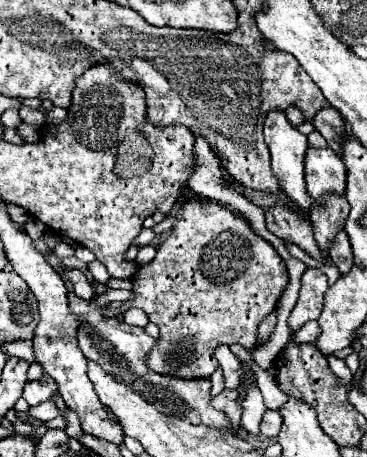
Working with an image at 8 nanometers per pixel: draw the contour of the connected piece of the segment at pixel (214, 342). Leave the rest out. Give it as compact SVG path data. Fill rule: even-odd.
M192 198L182 206L178 222L158 248L156 258L150 264L140 266L134 282L136 286L132 290L136 292L136 298L124 302L120 312L142 308L150 322L160 328L156 348L152 348L148 356L148 368L180 378L208 378L218 368L218 360L214 358L216 346L236 342L246 350L256 346L256 328L280 300L280 294L288 284L288 272L286 262L278 256L274 246L260 238L250 224L236 216L226 204L210 198Z

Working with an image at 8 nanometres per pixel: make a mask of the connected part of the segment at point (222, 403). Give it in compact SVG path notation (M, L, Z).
M222 390L218 396L214 396L210 400L210 406L224 412L230 420L230 434L236 434L240 428L240 414L242 414L242 406L236 404L236 390Z

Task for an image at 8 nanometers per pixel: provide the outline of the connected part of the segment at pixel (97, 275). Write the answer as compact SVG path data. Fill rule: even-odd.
M94 260L94 262L90 262L88 264L88 272L94 276L94 280L98 280L98 282L108 282L108 278L110 278L110 274L108 274L108 270L106 270L106 266L102 264L102 262L98 262L98 260Z

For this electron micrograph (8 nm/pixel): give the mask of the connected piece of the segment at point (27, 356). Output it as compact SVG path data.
M18 340L18 342L12 342L12 344L4 344L4 352L10 356L18 356L18 358L24 358L28 362L34 362L34 352L32 352L32 342L24 342L24 340Z

